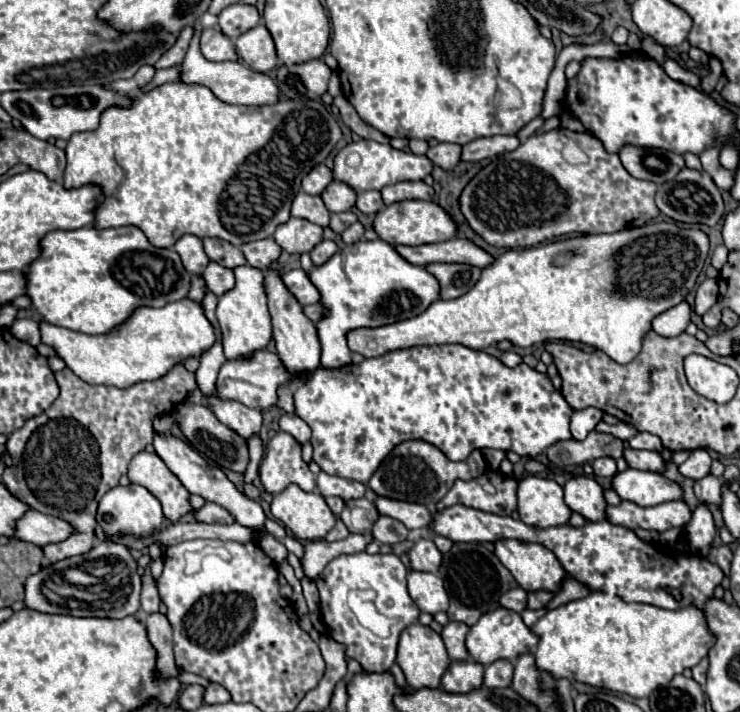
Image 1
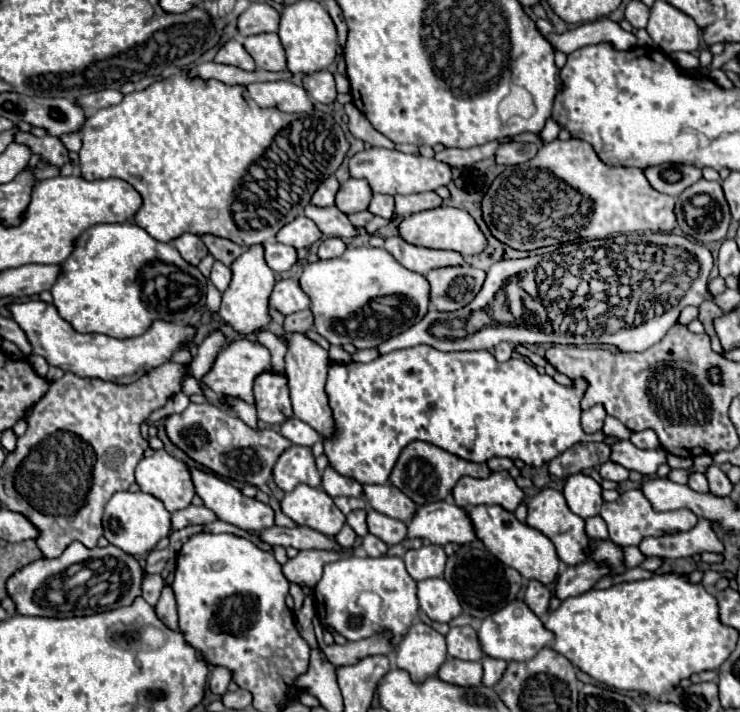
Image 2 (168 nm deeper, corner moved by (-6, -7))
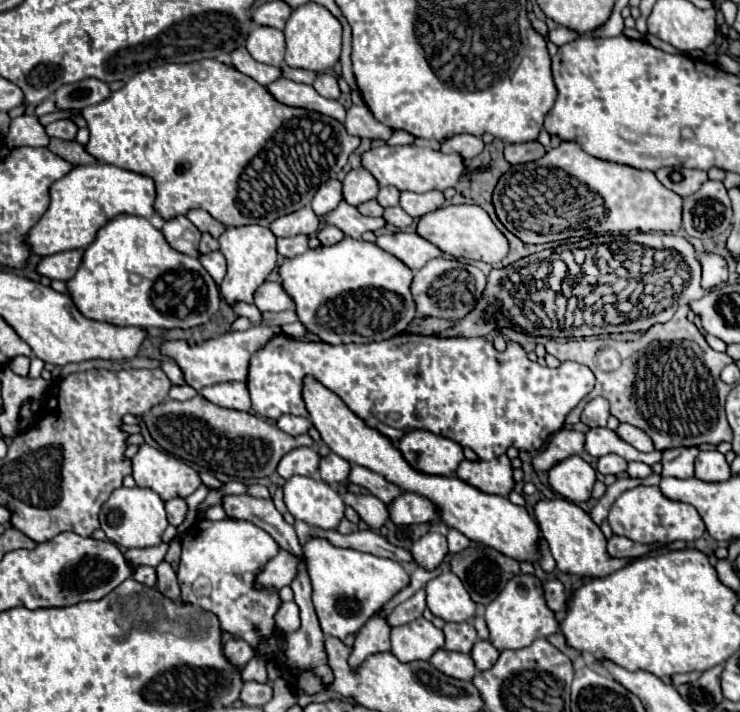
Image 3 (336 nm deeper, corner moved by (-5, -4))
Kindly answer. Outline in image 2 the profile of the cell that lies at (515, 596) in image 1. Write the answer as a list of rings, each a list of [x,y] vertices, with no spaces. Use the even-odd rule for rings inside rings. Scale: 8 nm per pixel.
[[[531,580],[529,582],[527,592],[525,592],[525,600],[527,600],[527,606],[539,618],[547,618],[547,614],[549,614],[549,598],[551,598],[549,586],[545,586],[545,584],[537,582],[537,580]]]

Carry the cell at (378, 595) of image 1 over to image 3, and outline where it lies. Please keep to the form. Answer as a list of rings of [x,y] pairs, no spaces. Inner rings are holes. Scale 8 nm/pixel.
[[[310,539],[304,545],[308,573],[312,579],[312,601],[326,637],[346,639],[358,629],[396,593],[410,585],[406,569],[392,559],[360,553],[354,549],[340,549],[326,539]]]

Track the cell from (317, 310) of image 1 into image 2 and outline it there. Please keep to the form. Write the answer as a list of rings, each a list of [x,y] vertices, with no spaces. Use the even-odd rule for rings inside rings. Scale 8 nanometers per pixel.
[[[301,310],[301,312],[295,312],[295,314],[289,314],[285,316],[283,320],[283,330],[285,332],[307,332],[307,330],[313,330],[313,316],[309,310]]]

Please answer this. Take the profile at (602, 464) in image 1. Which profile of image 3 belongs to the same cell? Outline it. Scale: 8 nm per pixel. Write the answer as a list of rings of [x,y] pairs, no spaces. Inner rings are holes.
[[[604,455],[598,459],[598,471],[602,475],[620,475],[626,471],[626,461],[618,455]]]

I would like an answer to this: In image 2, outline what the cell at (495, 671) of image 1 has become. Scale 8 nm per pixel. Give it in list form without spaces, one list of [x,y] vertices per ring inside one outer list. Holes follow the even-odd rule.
[[[483,656],[483,684],[485,686],[493,686],[495,680],[499,680],[499,676],[503,676],[507,662],[505,660],[497,660],[491,656]]]

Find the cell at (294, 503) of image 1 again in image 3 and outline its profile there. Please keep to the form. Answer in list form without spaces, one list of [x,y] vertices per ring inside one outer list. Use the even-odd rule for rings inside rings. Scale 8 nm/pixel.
[[[294,475],[284,485],[284,503],[294,519],[322,529],[336,529],[344,517],[342,497],[324,481]]]

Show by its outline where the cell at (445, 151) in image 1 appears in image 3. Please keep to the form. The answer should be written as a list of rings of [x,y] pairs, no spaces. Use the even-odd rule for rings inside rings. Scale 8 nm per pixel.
[[[456,135],[452,139],[446,139],[440,147],[442,153],[458,153],[464,161],[474,159],[484,151],[484,141],[474,135]]]

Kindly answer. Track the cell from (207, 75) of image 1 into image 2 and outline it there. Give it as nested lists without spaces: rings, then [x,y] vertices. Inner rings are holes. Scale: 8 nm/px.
[[[255,82],[247,86],[249,96],[263,108],[279,108],[281,112],[309,112],[315,108],[307,90],[293,82]]]

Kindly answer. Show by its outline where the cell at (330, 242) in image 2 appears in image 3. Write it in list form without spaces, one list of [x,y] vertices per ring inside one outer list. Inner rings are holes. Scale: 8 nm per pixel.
[[[326,225],[324,229],[318,231],[318,239],[322,245],[336,245],[338,241],[344,239],[344,233],[338,229],[338,227],[332,227],[332,225]]]

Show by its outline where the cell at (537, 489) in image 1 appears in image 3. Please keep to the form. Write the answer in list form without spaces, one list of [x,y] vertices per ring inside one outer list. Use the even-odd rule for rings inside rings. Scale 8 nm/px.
[[[554,497],[554,499],[542,499],[534,507],[536,521],[540,525],[542,537],[546,539],[550,553],[556,559],[556,565],[560,571],[570,575],[582,575],[582,577],[606,577],[618,569],[624,569],[630,565],[632,559],[612,559],[606,553],[606,537],[602,535],[600,527],[590,519],[590,515],[578,507],[576,503]]]

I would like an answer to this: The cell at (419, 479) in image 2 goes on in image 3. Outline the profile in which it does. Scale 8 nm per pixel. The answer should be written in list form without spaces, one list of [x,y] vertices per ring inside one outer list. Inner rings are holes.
[[[422,429],[406,433],[400,439],[398,449],[412,469],[426,475],[452,477],[464,461],[464,453],[458,443]]]

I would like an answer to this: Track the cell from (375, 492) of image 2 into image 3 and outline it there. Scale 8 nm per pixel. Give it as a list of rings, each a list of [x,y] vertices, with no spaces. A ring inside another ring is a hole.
[[[360,465],[352,467],[348,481],[354,483],[354,485],[360,485],[364,489],[368,489],[374,497],[378,497],[386,505],[390,505],[390,501],[394,501],[394,497],[400,497],[404,493],[398,485],[386,481],[382,475],[374,473],[374,471],[366,469],[366,467],[360,467]]]

